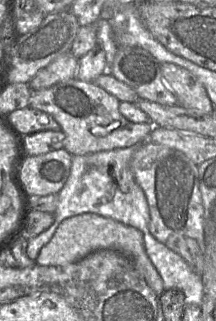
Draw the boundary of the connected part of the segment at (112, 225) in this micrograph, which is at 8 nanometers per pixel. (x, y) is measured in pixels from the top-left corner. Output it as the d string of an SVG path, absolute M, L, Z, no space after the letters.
M83 213L63 220L51 240L41 248L35 262L42 266L68 265L102 249L115 250L128 256L158 297L165 291L163 280L146 253L142 232L114 219L93 213Z

